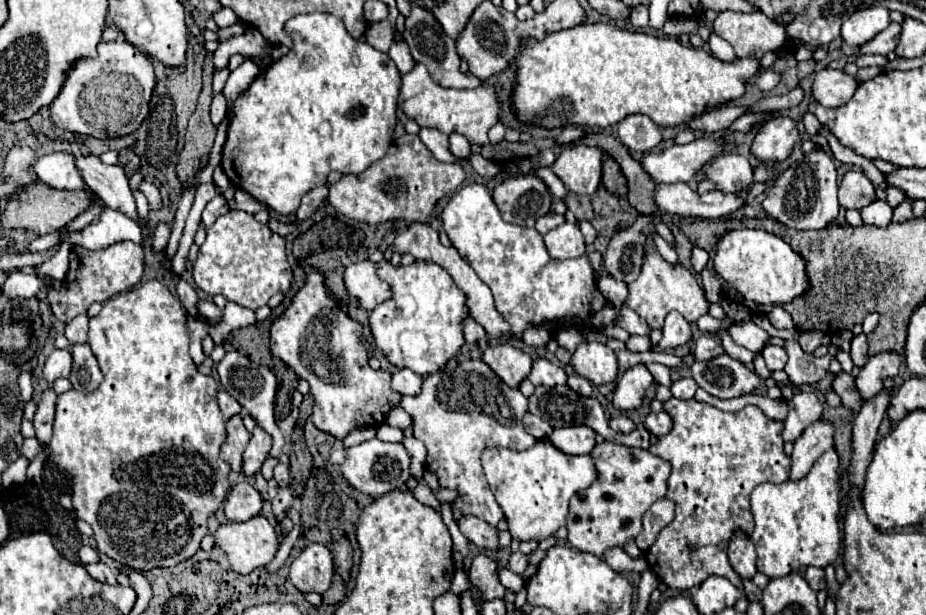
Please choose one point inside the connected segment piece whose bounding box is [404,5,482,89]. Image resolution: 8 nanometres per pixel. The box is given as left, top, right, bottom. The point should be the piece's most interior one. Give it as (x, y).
(429, 44)

